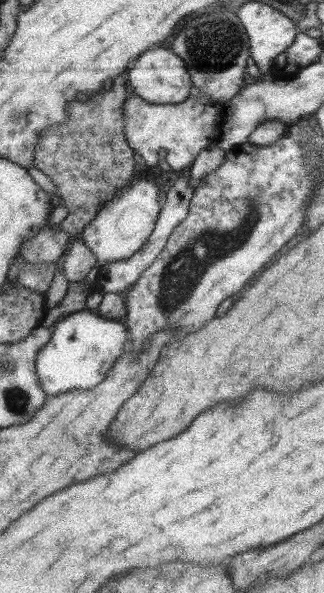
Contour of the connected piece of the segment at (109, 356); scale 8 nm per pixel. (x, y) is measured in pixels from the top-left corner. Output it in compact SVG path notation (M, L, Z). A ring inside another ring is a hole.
M83 309L72 312L55 326L51 340L37 351L35 372L39 388L49 397L77 388L93 388L105 379L117 357L126 352L128 332L121 323Z

